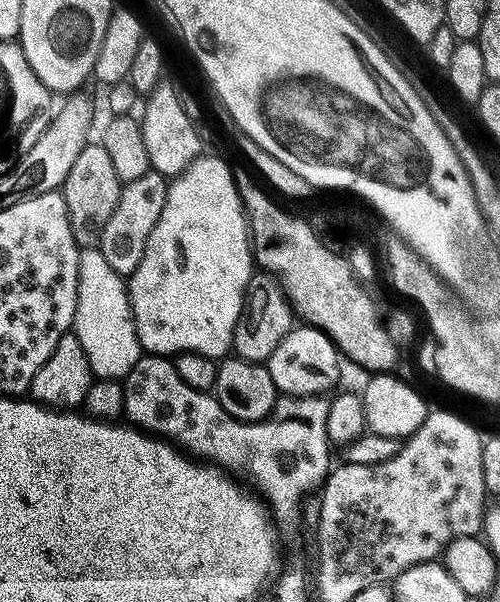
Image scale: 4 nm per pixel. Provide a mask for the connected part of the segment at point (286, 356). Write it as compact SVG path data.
M296 325L290 333L286 333L286 337L282 337L282 341L278 341L278 349L270 353L266 366L281 396L324 397L340 379L340 363L340 350L326 332L319 331L317 327Z

